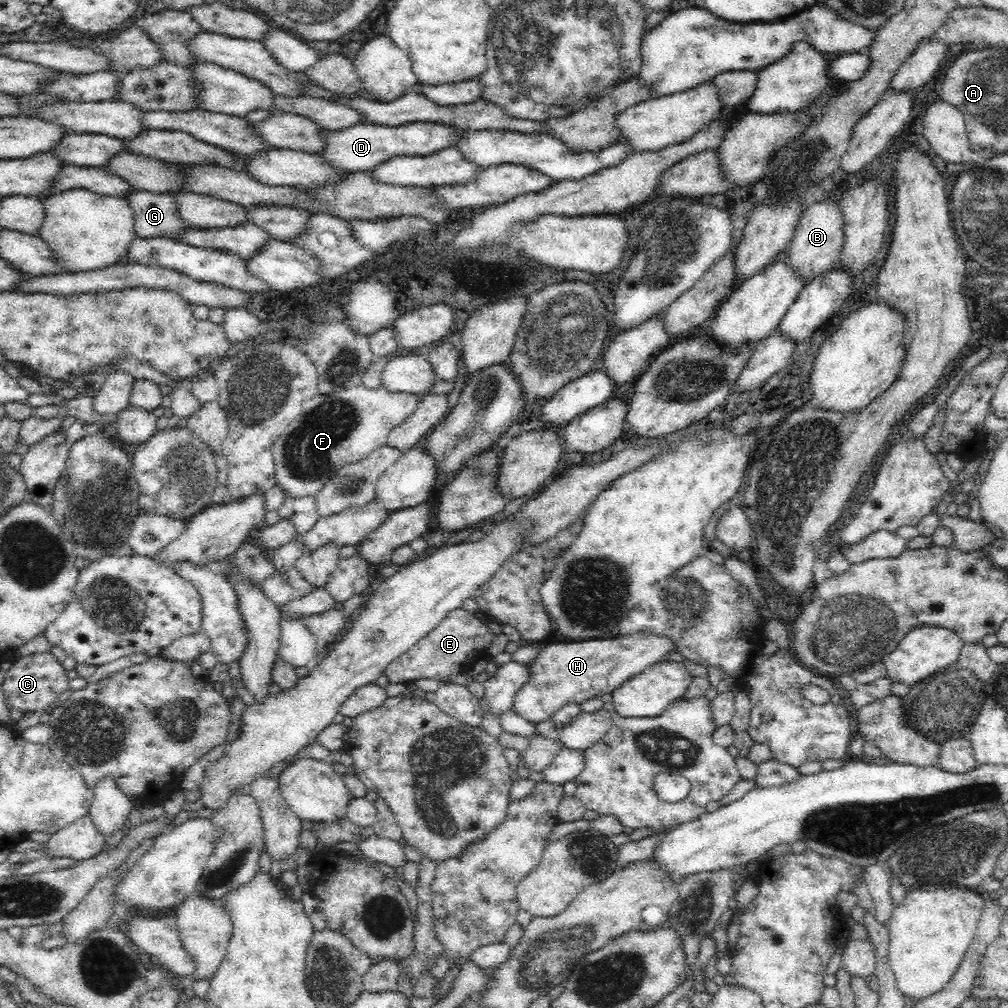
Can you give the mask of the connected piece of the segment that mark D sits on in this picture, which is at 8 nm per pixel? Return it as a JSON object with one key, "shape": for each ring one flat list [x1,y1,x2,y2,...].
{"shape":[[414,122,402,126,378,126,372,123,352,125,348,129,320,132,322,150,314,152,322,161,334,169,348,173,370,172,374,166,382,165,390,158,401,156,428,156,436,150,447,149,456,141,460,129,432,122]]}

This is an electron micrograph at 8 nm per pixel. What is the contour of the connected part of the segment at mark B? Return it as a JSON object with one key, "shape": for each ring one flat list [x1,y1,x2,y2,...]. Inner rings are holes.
{"shape":[[827,198,814,202,806,208,786,248,788,265,792,266,795,274,799,274,801,278,813,279,839,264,844,244,843,224,843,212,838,200]]}

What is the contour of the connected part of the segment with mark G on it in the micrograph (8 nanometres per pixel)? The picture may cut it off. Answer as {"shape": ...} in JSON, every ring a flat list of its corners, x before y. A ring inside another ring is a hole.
{"shape":[[136,189,118,197,124,198,124,201,130,205,134,217,134,232,139,237,175,239,182,230,190,227,180,219,176,201,168,194]]}

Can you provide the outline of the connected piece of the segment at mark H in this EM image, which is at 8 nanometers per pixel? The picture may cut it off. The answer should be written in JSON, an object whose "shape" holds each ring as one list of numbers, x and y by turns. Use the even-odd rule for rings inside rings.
{"shape":[[646,633,584,642,545,642,541,644,539,656,526,665,529,668,528,682,513,697,511,709,534,724,548,720,556,710,568,703,580,704,590,698,610,694,635,674,656,665,672,650,677,648,668,637]]}

